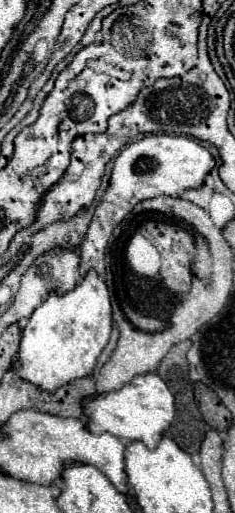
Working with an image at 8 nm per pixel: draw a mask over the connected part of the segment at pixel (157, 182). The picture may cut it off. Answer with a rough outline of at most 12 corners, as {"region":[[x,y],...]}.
{"region":[[191,137],[121,149],[81,245],[79,271],[105,275],[113,229],[139,201],[199,189],[215,167]]}

